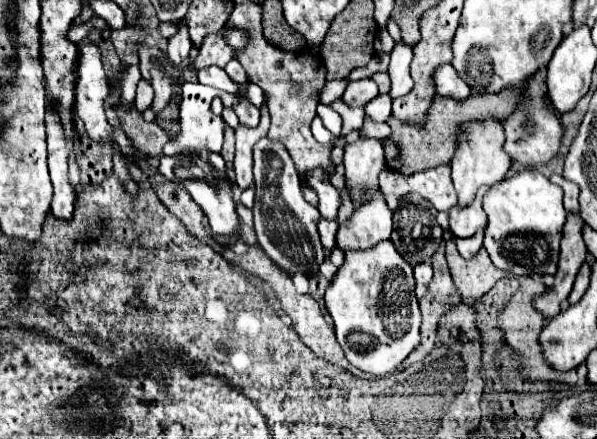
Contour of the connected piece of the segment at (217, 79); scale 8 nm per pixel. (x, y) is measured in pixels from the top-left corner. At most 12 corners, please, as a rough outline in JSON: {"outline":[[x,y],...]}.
{"outline":[[219,67],[199,71],[203,85],[237,93],[239,85]]}

